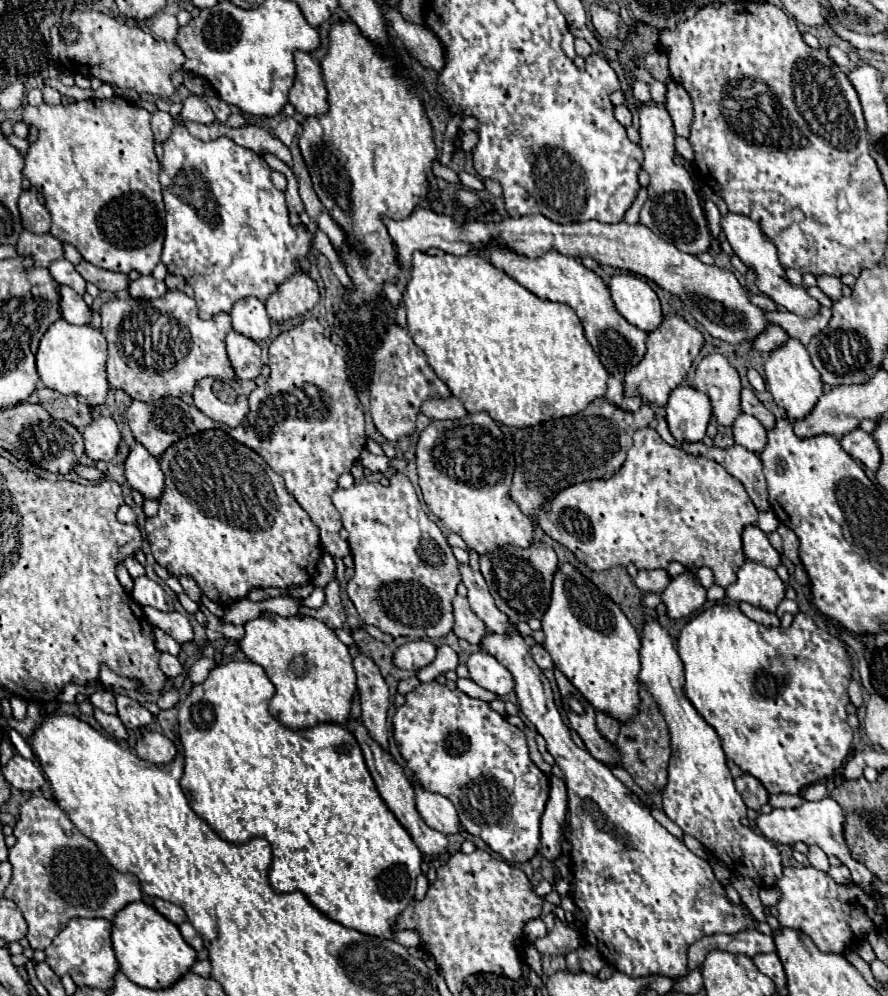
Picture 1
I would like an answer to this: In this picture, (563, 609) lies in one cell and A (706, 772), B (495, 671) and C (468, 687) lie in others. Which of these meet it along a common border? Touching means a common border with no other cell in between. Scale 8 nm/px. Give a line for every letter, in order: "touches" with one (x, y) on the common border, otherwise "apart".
A: touches (639, 659)
B: apart
C: apart

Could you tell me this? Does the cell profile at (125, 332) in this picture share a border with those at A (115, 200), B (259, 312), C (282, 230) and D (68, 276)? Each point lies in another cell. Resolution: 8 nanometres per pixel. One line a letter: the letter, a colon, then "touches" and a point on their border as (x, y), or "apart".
A: apart
B: touches (230, 320)
C: touches (203, 318)
D: apart

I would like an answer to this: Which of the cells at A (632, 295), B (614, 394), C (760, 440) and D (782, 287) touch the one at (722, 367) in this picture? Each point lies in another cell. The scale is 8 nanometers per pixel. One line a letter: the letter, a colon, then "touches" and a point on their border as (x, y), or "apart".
A: apart
B: apart
C: touches (735, 420)
D: apart

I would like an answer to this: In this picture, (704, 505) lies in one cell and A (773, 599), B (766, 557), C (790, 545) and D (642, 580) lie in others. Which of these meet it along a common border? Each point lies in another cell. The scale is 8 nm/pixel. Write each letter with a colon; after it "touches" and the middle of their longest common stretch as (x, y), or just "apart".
A: touches (736, 575)
B: touches (742, 541)
C: apart
D: touches (652, 569)

